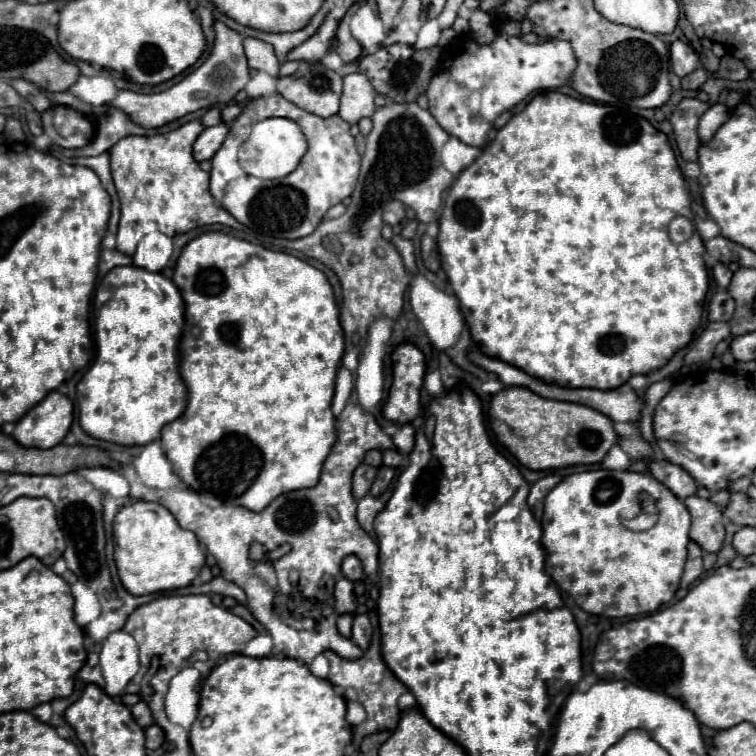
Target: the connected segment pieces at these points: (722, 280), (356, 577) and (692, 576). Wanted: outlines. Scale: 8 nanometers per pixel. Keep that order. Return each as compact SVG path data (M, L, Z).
M717 262L717 264L713 266L713 278L715 278L717 286L721 286L721 288L727 288L727 286L729 286L729 280L731 280L731 276L733 276L733 272L729 270L729 266L727 266L727 264L721 264L721 262Z
M347 556L347 558L343 560L341 572L343 572L343 576L345 576L347 580L351 580L351 582L363 580L363 568L361 568L361 562L359 562L357 556Z
M689 542L689 556L681 578L681 588L689 588L701 574L703 574L703 550L695 542Z

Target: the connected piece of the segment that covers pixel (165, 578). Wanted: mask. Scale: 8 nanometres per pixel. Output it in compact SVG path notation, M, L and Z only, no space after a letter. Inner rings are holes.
M139 500L125 504L113 520L113 540L119 578L133 596L185 588L205 566L205 552L197 536L183 530L173 514L157 502Z

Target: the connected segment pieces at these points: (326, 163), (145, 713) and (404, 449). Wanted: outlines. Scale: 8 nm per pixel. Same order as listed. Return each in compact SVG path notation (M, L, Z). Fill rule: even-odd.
M273 94L267 98L249 100L245 104L243 112L233 120L229 136L213 156L211 164L211 194L225 210L231 212L231 216L251 230L265 230L281 238L303 238L317 228L331 206L351 196L359 176L361 158L355 148L355 138L349 132L349 124L341 120L341 116L319 118L285 100L281 94ZM273 116L283 116L297 122L307 138L309 150L289 176L281 180L261 180L243 172L237 162L237 150L247 140L255 122Z
M143 700L137 702L135 706L131 706L131 714L133 714L133 718L137 720L137 724L141 724L141 728L147 728L147 726L153 724L151 710L149 710L149 706L147 706Z
M401 424L397 434L393 436L393 444L395 444L399 454L407 456L413 450L413 444L415 444L415 428L411 424Z

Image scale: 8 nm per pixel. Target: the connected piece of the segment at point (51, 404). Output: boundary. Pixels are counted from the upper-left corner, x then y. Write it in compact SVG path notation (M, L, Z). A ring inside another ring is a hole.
M53 390L41 400L41 404L29 408L29 412L15 424L13 440L23 448L53 448L61 444L69 432L73 420L73 404L67 396Z

